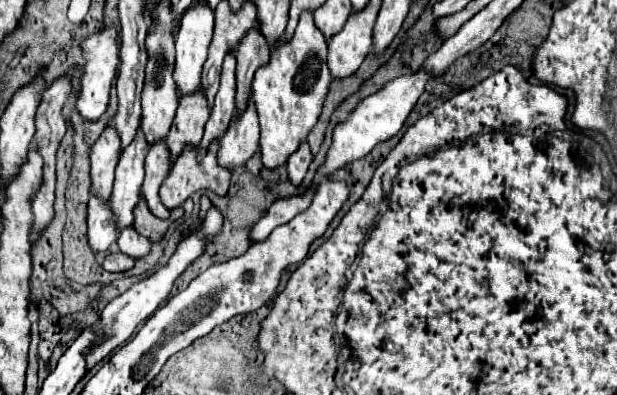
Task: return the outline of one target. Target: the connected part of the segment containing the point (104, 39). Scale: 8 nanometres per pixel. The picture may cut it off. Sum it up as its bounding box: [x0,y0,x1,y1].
[76,28,120,120]

